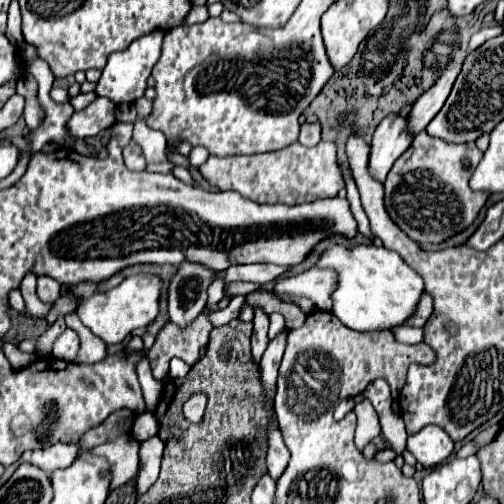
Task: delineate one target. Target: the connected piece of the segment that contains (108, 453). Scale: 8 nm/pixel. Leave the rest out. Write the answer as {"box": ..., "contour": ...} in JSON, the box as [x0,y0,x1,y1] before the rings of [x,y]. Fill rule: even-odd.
{"box":[89,435,139,492],"contour":[[[123,435],[123,437],[117,437],[115,441],[111,441],[111,443],[97,445],[89,453],[103,455],[103,457],[109,459],[111,471],[113,471],[113,481],[111,481],[111,485],[109,486],[110,492],[115,487],[127,483],[137,473],[139,443],[131,435]]]}

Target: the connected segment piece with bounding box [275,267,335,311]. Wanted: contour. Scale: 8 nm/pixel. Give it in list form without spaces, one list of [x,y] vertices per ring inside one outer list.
[[[317,267],[297,277],[279,279],[275,285],[275,293],[309,297],[321,311],[331,311],[331,289],[335,289],[335,271]]]

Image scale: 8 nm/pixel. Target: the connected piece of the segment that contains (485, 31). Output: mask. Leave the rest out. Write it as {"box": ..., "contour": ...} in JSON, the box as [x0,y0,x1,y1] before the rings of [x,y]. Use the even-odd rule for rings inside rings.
{"box":[469,25,503,51],"contour":[[[501,25],[479,29],[479,31],[471,37],[471,41],[469,41],[469,51],[475,51],[479,45],[483,45],[485,41],[489,41],[489,39],[493,39],[493,37],[497,37],[497,35],[501,35],[501,33],[503,33]]]}

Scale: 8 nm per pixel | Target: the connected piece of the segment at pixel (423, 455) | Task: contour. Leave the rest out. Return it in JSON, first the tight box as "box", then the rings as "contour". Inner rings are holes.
{"box":[407,425,453,467],"contour":[[[437,425],[423,427],[417,435],[407,439],[407,449],[423,467],[435,467],[453,453],[453,441]]]}

